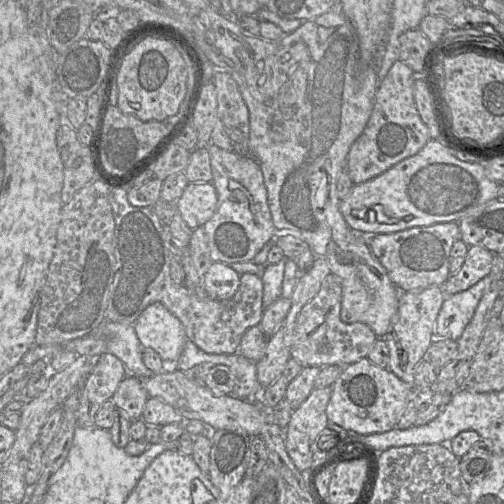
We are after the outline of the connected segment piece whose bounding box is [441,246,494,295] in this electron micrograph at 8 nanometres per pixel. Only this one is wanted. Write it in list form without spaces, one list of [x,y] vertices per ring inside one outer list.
[[[469,246],[465,261],[460,270],[450,275],[442,287],[446,295],[468,290],[487,277],[492,269],[494,253],[483,246]]]

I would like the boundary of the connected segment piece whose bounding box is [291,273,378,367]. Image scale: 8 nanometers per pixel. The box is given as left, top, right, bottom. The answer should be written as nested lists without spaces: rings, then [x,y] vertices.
[[[333,273],[322,281],[318,293],[300,310],[295,323],[291,357],[302,367],[347,366],[366,358],[378,339],[372,329],[362,322],[344,323],[340,318],[342,287]]]

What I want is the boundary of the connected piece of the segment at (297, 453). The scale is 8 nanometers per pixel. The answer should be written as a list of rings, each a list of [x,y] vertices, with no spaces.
[[[332,387],[313,389],[308,398],[293,411],[285,429],[286,450],[299,471],[305,471],[312,465],[312,456],[317,449],[317,438],[327,428],[326,407],[332,394]]]

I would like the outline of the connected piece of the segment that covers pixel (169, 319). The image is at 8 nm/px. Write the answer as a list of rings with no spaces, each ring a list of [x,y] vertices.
[[[160,302],[147,306],[133,326],[142,347],[155,350],[162,360],[176,362],[188,340],[181,321]]]

